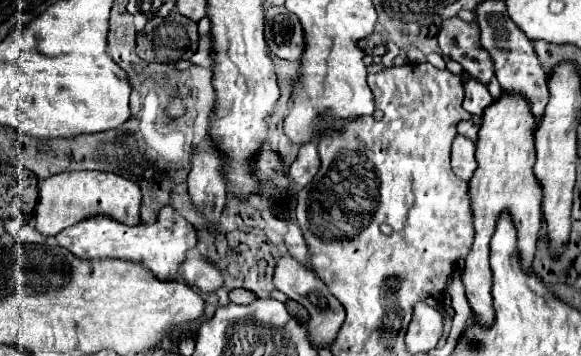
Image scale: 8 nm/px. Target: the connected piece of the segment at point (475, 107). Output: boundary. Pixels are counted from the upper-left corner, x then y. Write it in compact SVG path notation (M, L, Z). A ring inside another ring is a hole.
M470 78L464 88L466 88L464 110L468 110L472 116L482 116L484 108L488 108L492 104L492 96L490 96L488 88L484 84L476 82L474 78Z

